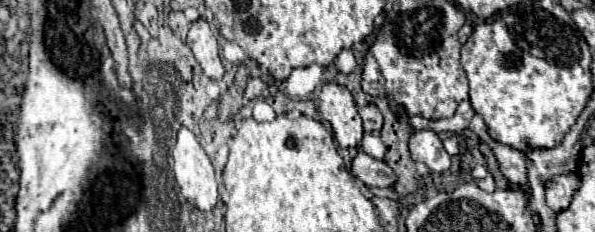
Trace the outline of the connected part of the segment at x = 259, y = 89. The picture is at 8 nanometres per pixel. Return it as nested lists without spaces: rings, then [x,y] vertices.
[[[250,78],[248,86],[246,86],[246,94],[248,100],[256,100],[256,98],[268,98],[268,86],[260,80],[260,78]]]

